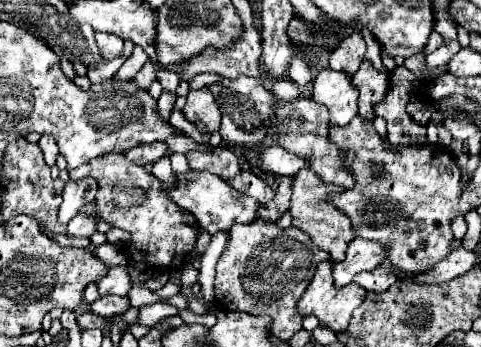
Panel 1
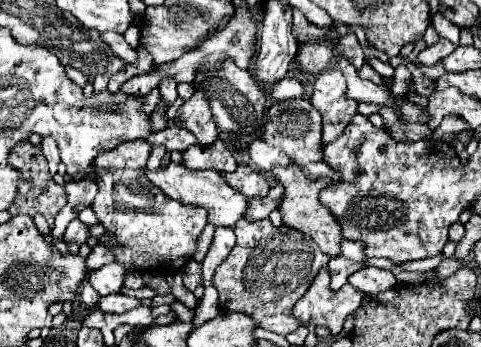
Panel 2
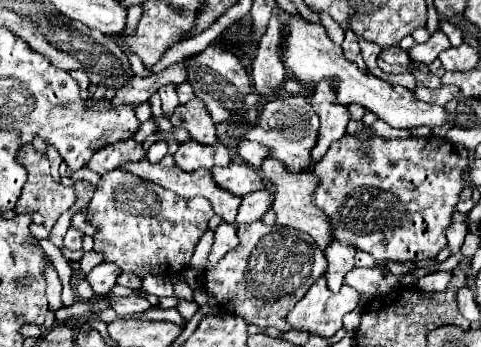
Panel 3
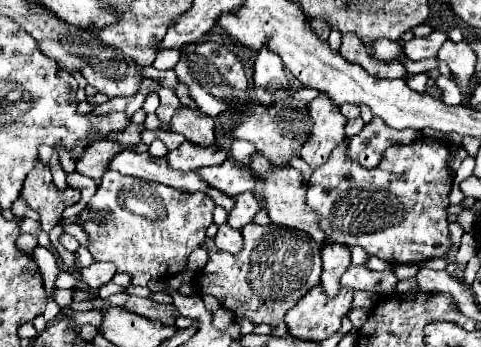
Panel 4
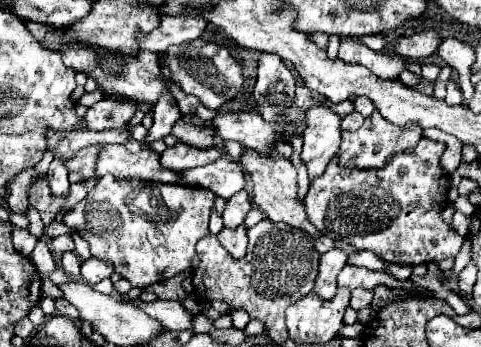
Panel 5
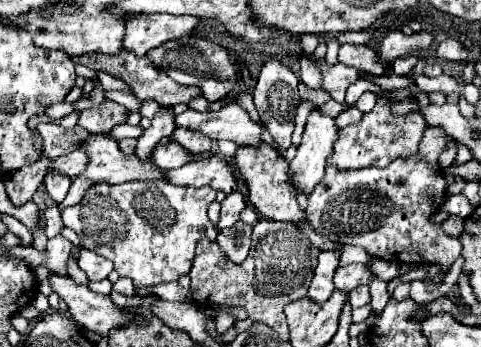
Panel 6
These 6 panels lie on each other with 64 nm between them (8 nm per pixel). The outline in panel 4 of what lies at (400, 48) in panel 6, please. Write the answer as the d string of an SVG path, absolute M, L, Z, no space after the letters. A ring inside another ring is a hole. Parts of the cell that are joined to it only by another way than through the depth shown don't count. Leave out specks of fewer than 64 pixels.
M434 30L426 38L414 38L404 44L404 56L410 60L424 60L424 58L436 58L440 46L448 40L448 36L442 30Z

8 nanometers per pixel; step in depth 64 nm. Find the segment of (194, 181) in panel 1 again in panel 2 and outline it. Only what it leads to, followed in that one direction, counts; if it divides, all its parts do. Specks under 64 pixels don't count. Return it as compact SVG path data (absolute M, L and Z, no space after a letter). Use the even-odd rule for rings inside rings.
M170 162L166 168L158 168L158 170L146 170L146 176L152 180L152 184L156 184L168 198L178 200L182 204L192 204L198 208L204 208L208 212L208 222L212 226L234 226L240 218L244 218L244 212L248 208L248 198L242 196L238 190L230 188L224 180L224 176L220 172L212 172L212 170L198 170L192 172L184 166L178 166L174 162Z

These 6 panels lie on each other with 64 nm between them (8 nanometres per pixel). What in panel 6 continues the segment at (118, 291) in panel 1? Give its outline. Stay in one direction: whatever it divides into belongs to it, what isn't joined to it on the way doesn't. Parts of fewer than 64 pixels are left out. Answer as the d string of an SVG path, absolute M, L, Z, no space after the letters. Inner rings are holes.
M80 250L78 266L86 272L88 280L104 280L112 272L112 262L90 250Z

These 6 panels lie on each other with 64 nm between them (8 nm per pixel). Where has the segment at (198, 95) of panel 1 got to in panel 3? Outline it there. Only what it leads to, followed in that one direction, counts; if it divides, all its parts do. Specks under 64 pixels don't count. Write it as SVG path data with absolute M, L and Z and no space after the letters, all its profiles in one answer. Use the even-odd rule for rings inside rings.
M194 98L186 104L176 106L174 114L170 116L172 126L184 128L190 132L190 138L200 144L214 144L216 142L216 128L214 122L200 98Z

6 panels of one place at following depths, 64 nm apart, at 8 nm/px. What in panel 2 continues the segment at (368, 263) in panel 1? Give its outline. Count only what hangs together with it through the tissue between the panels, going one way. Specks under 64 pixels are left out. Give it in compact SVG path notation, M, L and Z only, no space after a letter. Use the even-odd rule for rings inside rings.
M344 240L344 244L340 248L342 248L340 256L332 258L328 264L330 276L332 276L332 284L330 284L332 290L340 290L356 270L364 268L364 262L368 258L364 252L366 244L360 240L356 240L356 242Z

